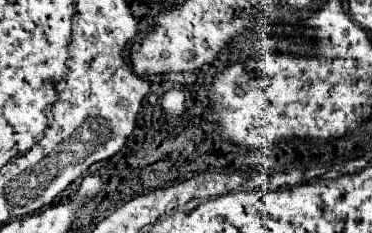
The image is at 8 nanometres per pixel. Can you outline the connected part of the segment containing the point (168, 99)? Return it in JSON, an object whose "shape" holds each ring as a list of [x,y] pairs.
{"shape":[[[172,88],[172,90],[164,92],[164,96],[162,96],[162,108],[164,108],[166,118],[180,116],[184,112],[184,94],[182,94],[182,90]]]}

